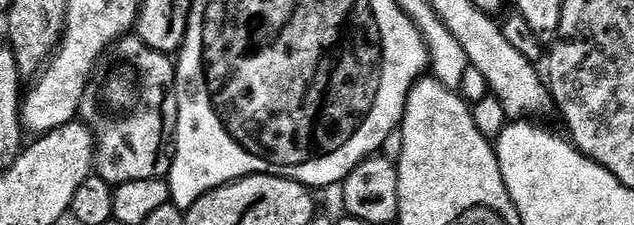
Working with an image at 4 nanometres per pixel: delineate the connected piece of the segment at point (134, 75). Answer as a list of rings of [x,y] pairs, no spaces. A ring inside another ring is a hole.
[[[126,37],[117,40],[103,58],[98,62],[96,71],[93,72],[87,89],[83,93],[80,122],[86,124],[95,136],[95,171],[103,181],[111,184],[126,183],[127,181],[147,181],[148,179],[165,179],[173,164],[175,150],[175,136],[177,133],[177,72],[175,63],[166,52],[156,51],[147,46],[145,42],[136,37]]]

